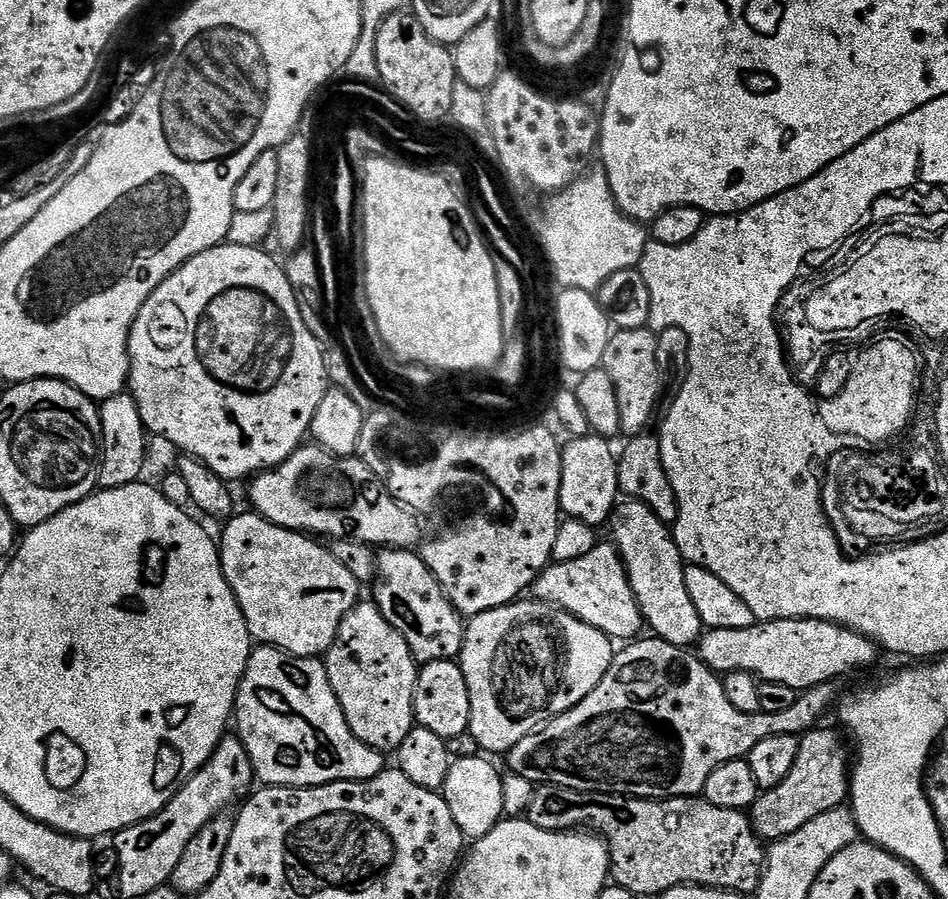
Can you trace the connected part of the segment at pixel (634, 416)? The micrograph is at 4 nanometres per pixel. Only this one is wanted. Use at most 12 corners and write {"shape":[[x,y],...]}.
{"shape":[[621,328],[604,363],[621,433],[649,431],[662,400],[657,333]]}

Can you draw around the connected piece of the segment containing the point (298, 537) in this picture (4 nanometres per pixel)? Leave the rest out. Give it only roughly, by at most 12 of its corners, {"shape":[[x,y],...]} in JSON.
{"shape":[[255,511],[218,536],[253,641],[323,657],[360,581]]}

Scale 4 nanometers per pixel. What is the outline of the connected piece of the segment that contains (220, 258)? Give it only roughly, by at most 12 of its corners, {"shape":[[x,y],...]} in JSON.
{"shape":[[225,242],[140,308],[145,429],[229,482],[330,387],[285,269]]}

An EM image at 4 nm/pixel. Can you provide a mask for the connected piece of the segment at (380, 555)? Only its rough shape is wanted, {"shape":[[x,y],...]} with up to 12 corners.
{"shape":[[381,547],[374,603],[417,665],[456,660],[465,617],[419,551]]}

